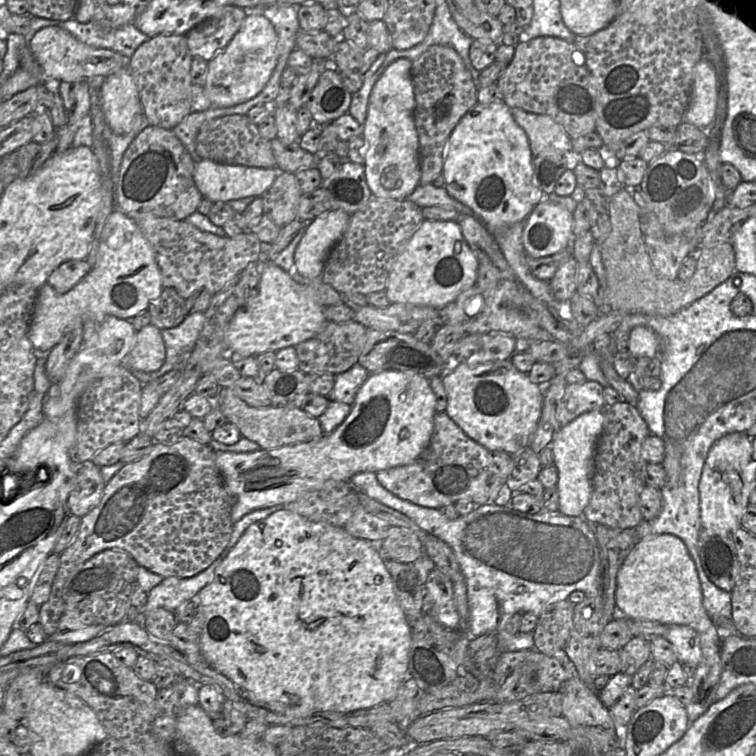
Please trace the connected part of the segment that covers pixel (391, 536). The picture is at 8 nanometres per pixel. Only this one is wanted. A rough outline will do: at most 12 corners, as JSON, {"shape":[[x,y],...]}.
{"shape":[[391,525],[378,545],[386,559],[413,563],[424,554],[417,535]]}

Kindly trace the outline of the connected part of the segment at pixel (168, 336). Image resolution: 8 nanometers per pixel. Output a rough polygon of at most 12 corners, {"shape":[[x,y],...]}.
{"shape":[[204,313],[160,329],[165,361],[154,372],[129,371],[142,384],[178,366],[181,372],[202,330]]}

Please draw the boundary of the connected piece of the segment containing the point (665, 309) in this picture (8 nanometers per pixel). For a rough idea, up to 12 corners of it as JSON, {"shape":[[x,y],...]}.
{"shape":[[610,197],[596,305],[667,317],[727,280],[730,241],[702,249],[688,280],[655,270],[640,207]]}

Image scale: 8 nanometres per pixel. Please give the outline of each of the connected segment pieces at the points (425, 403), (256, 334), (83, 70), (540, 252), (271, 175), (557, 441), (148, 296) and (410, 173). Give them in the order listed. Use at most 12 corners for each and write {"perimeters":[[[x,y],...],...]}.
{"perimeters":[[[372,373],[309,442],[214,451],[231,521],[415,462],[436,396]],[[272,261],[225,333],[245,357],[295,347],[327,322]],[[48,26],[29,44],[44,75],[80,82],[129,58]],[[544,197],[526,218],[529,256],[565,249],[573,213]],[[202,158],[193,179],[204,198],[227,202],[261,196],[277,167]],[[604,409],[582,413],[551,443],[558,511],[582,516]],[[114,210],[96,261],[38,289],[27,337],[48,353],[74,323],[132,318],[162,290],[152,246]],[[412,60],[389,64],[363,124],[372,197],[419,185]]]}

